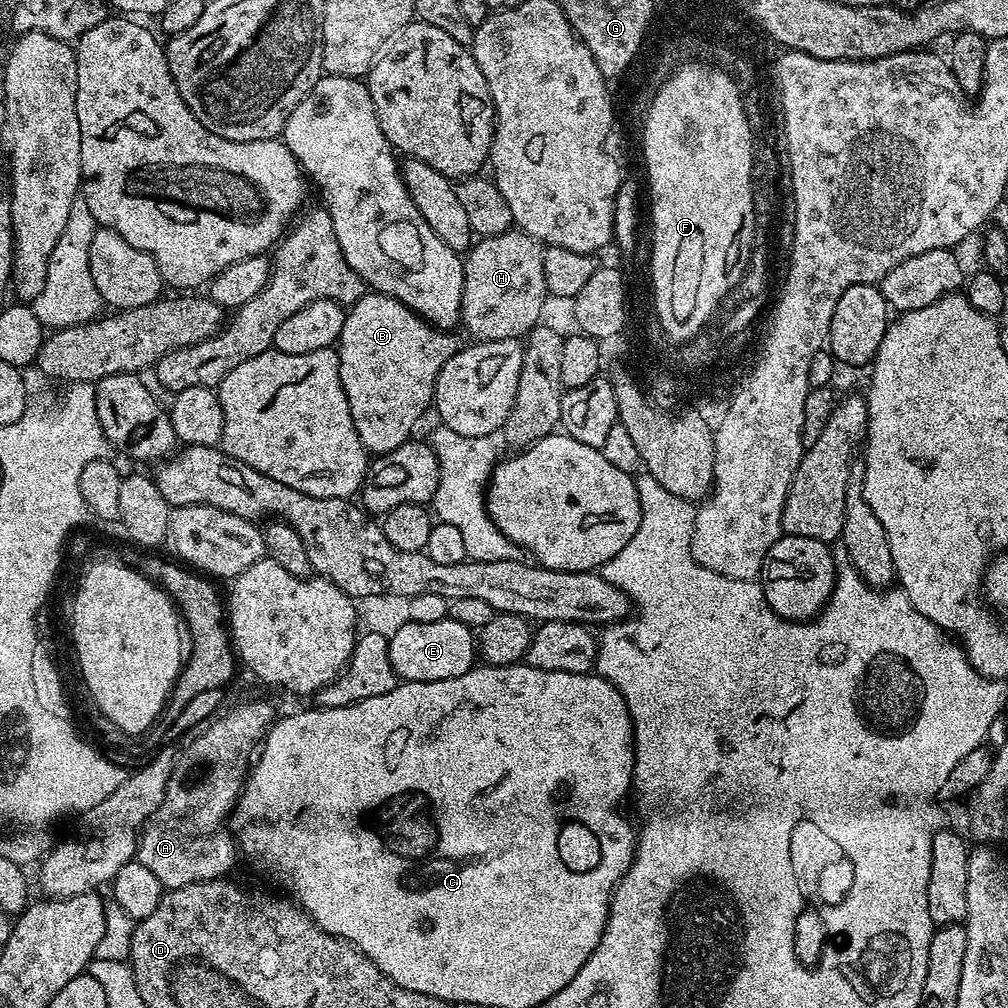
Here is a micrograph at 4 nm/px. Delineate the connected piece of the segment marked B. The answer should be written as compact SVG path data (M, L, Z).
M375 290L365 291L364 295L357 298L344 313L344 325L342 326L342 334L338 341L338 351L340 353L340 381L348 395L348 405L350 406L350 414L354 418L354 430L358 430L358 438L362 438L362 446L370 454L383 454L394 450L398 446L409 443L412 431L416 428L416 423L424 416L424 411L431 409L434 404L436 395L436 383L438 382L438 374L442 370L442 366L446 366L446 362L450 362L450 358L458 350L458 343L452 337L453 333L448 330L433 328L427 320L414 310L407 308L402 302L398 302L392 296L383 296L381 292Z

